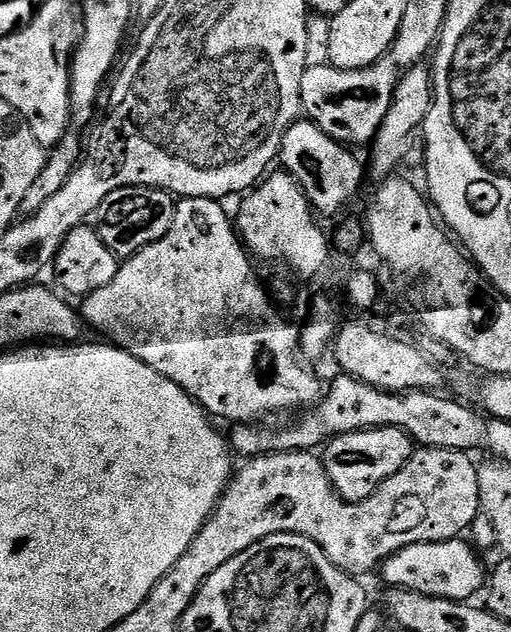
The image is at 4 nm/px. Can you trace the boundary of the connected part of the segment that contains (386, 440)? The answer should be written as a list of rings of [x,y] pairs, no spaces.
[[[374,427],[368,431],[338,435],[326,444],[321,458],[325,473],[329,473],[329,481],[335,484],[337,494],[347,503],[360,503],[369,498],[381,484],[389,481],[389,477],[396,475],[416,450],[416,444],[401,429]]]

